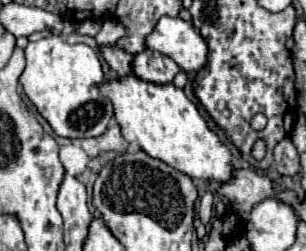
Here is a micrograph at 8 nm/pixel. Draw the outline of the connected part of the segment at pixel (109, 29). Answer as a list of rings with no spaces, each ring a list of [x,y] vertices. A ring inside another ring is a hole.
[[[104,19],[100,33],[94,37],[96,43],[101,45],[114,45],[120,37],[126,35],[128,30],[116,19]]]

